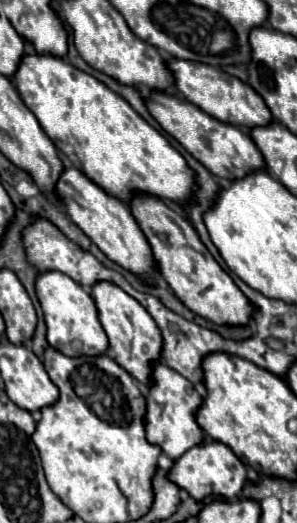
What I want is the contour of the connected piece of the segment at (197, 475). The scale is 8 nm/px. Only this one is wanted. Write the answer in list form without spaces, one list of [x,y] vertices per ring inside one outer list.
[[[202,440],[200,444],[190,448],[182,458],[174,460],[172,470],[168,472],[168,480],[176,482],[176,486],[186,490],[196,500],[202,500],[210,494],[220,494],[220,496],[226,496],[226,498],[234,498],[236,494],[240,494],[240,490],[246,484],[246,468],[232,454],[232,450],[228,450],[228,446],[224,446],[222,442]]]

